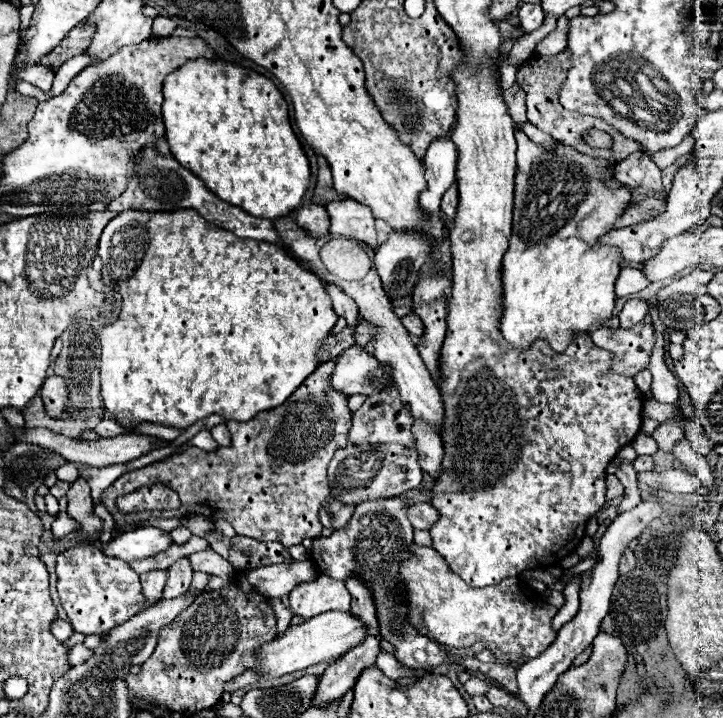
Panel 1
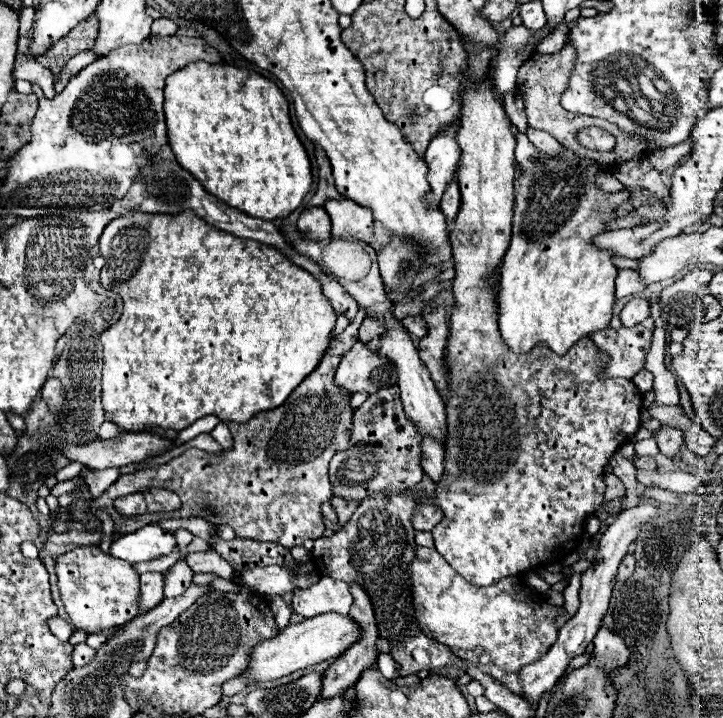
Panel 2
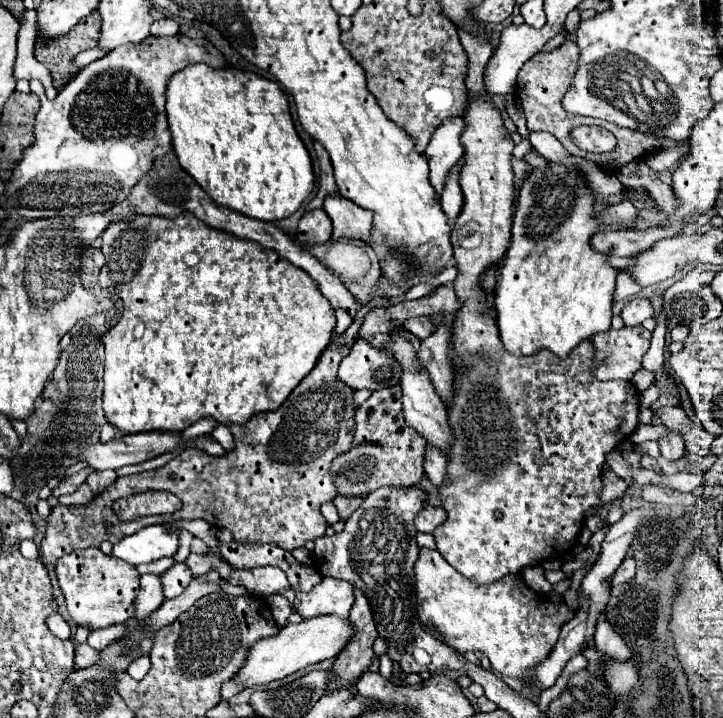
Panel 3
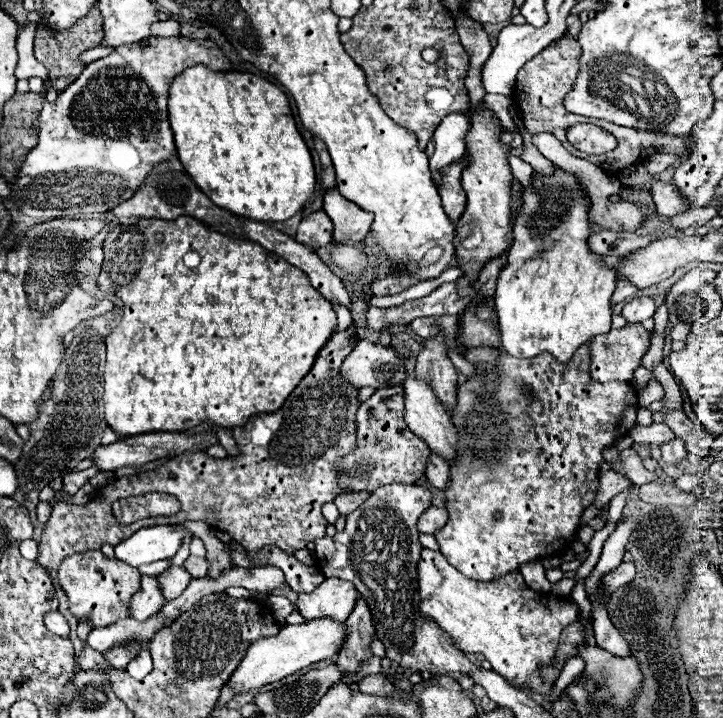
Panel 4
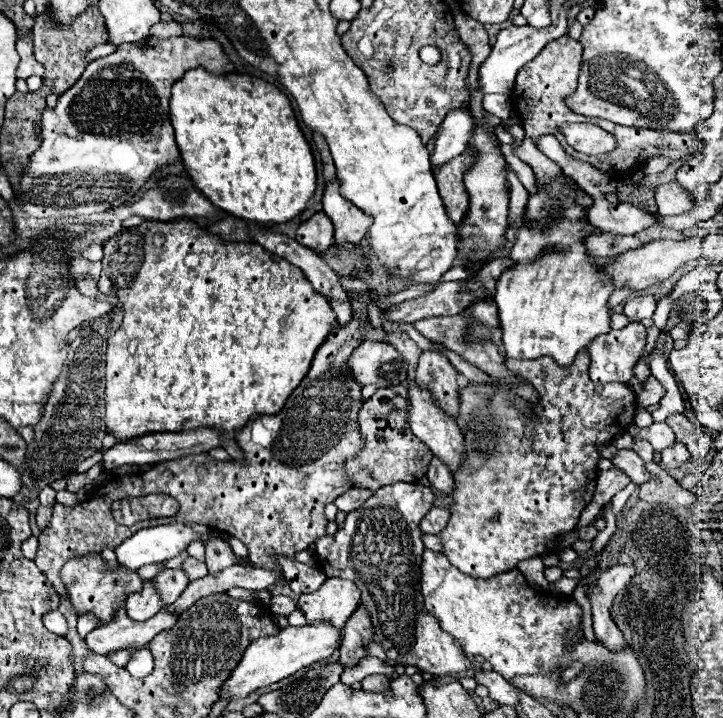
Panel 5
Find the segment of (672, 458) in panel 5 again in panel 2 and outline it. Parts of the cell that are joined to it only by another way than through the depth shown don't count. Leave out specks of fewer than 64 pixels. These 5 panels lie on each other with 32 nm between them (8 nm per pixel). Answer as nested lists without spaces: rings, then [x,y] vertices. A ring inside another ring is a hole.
[[[662,426],[658,432],[656,432],[656,442],[658,442],[658,448],[662,454],[674,458],[678,454],[678,448],[680,444],[684,442],[684,436],[682,436],[682,430],[678,428],[672,428],[672,426]]]

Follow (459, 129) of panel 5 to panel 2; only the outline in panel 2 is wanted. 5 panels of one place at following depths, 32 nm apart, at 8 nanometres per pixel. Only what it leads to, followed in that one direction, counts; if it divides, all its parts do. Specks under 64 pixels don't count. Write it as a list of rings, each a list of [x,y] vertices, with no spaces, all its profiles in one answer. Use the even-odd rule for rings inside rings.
[[[458,120],[452,122],[452,126],[444,128],[428,146],[428,156],[424,154],[424,162],[428,164],[426,180],[430,184],[430,192],[424,196],[424,202],[428,208],[438,208],[440,198],[448,184],[454,180],[454,172],[460,158],[460,146],[454,140],[454,134],[458,130]]]

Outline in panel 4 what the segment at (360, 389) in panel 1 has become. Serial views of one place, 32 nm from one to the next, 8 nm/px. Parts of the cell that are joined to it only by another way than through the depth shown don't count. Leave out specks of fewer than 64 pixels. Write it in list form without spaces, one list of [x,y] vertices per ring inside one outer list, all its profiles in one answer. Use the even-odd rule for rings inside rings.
[[[360,340],[340,366],[340,378],[356,388],[390,388],[400,384],[404,374],[404,362],[392,348],[376,346],[368,340]]]

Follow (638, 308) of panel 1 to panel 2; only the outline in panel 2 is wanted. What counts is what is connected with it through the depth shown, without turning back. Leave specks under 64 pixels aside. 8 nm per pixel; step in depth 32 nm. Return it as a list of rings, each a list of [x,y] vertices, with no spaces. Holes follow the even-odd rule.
[[[642,298],[630,300],[620,312],[620,320],[622,320],[624,328],[630,328],[630,326],[636,326],[636,324],[644,322],[648,316],[650,316],[650,304]]]

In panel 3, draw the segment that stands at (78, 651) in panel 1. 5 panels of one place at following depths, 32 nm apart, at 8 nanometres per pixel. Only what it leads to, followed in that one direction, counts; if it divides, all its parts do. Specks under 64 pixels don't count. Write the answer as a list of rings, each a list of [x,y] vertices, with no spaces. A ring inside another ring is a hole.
[[[78,644],[76,646],[76,652],[74,652],[76,668],[92,666],[92,662],[96,662],[96,658],[98,658],[98,650],[92,650],[88,644]]]

